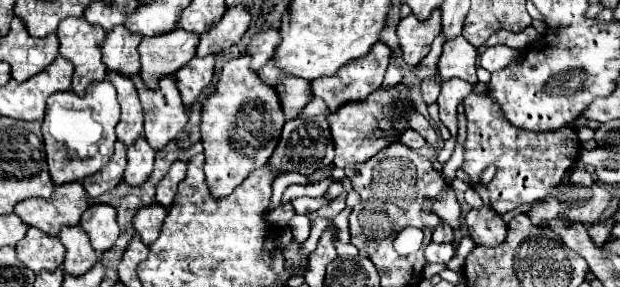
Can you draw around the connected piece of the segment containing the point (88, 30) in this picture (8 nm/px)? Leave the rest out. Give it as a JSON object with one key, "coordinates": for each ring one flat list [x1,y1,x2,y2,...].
{"coordinates":[[66,17,60,21,58,31,56,31,58,39,60,39,60,55,70,59,74,63,74,79,72,79,72,91,76,95,84,95,86,87,92,81,104,81,108,75,106,65,102,63,102,43,104,43,104,35,106,31,102,27,94,27,92,23,88,23,84,17]]}

